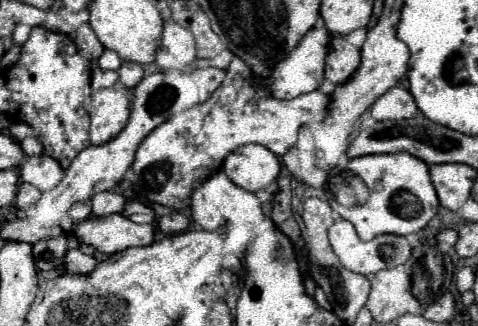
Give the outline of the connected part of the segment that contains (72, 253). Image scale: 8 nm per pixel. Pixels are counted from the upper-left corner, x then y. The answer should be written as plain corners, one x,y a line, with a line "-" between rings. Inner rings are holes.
68,250
62,262
64,262
64,268
74,274
86,274
86,272
94,270
94,266
96,266
94,258
82,254
80,250

